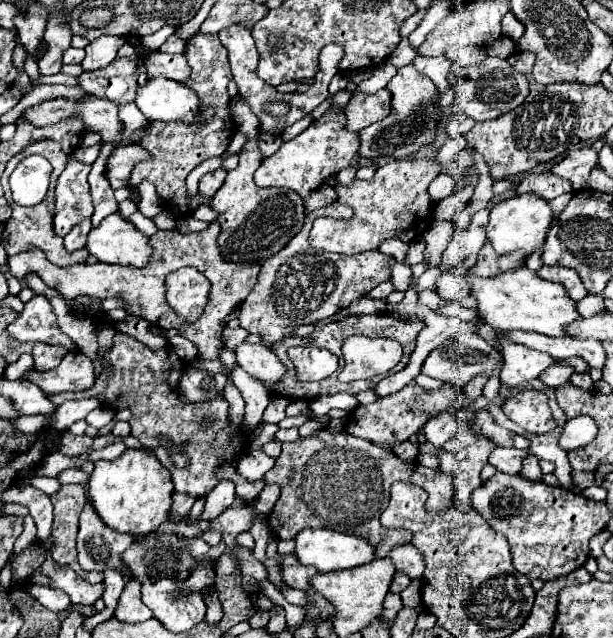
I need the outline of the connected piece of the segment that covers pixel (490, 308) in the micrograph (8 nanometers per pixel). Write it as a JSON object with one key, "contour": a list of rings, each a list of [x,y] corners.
{"contour":[[[526,265],[516,271],[502,271],[494,277],[478,277],[468,273],[470,295],[478,301],[478,317],[484,319],[494,329],[522,329],[536,331],[548,337],[562,337],[564,325],[578,319],[576,303],[566,295],[560,283],[550,283],[540,279]]]}

